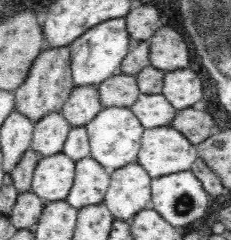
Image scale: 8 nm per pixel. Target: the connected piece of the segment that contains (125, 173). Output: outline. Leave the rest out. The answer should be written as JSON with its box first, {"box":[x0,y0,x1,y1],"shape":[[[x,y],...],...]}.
{"box":[104,161,153,224],"shape":[[[136,161],[110,173],[110,181],[104,204],[114,220],[130,224],[135,214],[153,208],[151,178]]]}

